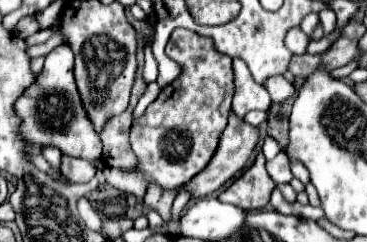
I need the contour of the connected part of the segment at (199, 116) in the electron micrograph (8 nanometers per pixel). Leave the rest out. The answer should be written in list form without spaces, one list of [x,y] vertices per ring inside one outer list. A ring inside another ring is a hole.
[[[177,28],[171,34],[165,52],[183,66],[183,74],[165,86],[157,100],[147,106],[145,114],[133,122],[131,148],[139,158],[139,170],[103,170],[105,180],[111,186],[139,198],[143,198],[147,182],[159,182],[167,190],[179,190],[209,164],[227,126],[231,98],[235,92],[231,58],[215,54],[209,38],[203,38],[193,30]]]

